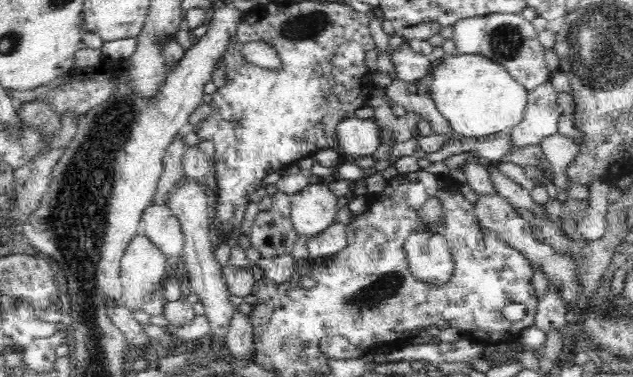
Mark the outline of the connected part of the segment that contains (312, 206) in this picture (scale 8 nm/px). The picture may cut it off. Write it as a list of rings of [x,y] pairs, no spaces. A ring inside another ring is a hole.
[[[311,183],[291,195],[290,219],[297,234],[309,238],[319,236],[335,224],[339,212],[337,196],[327,185]]]

